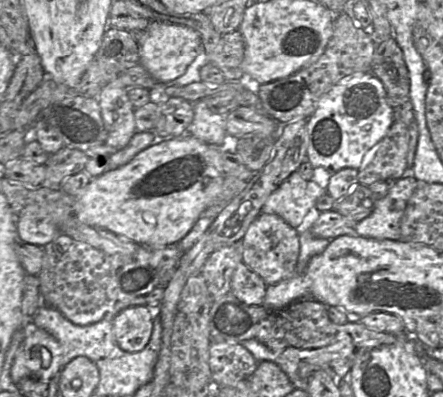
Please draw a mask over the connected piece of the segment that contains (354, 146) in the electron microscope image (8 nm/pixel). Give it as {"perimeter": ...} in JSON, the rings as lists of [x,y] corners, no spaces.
{"perimeter":[[[355,73],[330,88],[319,100],[306,122],[306,160],[313,168],[323,167],[331,174],[343,169],[359,170],[369,157],[370,150],[379,143],[394,122],[393,107],[381,81],[372,73]]]}

